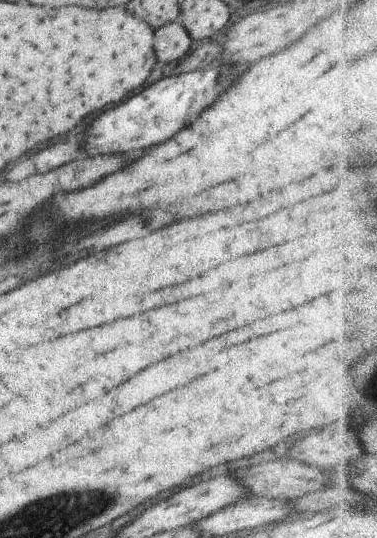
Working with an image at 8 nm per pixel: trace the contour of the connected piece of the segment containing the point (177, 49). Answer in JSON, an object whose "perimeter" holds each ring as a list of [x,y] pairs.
{"perimeter":[[[180,21],[162,25],[155,30],[155,55],[165,57],[167,65],[174,65],[189,51],[191,38]]]}

